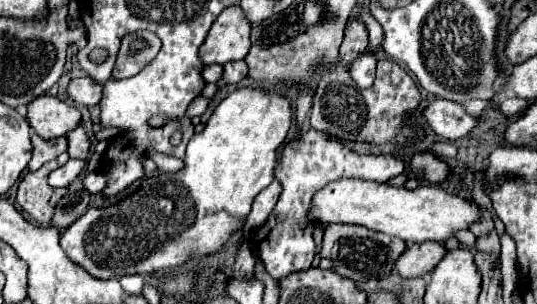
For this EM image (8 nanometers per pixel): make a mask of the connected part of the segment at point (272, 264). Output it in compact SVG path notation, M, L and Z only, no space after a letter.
M313 128L301 130L299 138L289 142L283 150L283 158L277 162L275 178L283 184L283 192L275 210L269 214L267 222L253 232L249 238L251 248L259 258L265 260L267 272L279 280L291 272L311 268L315 246L313 246L313 228L315 224L307 218L309 204L315 190L321 190L327 182L347 176L347 178L367 178L375 182L387 182L399 174L403 174L405 162L397 158L393 152L379 154L379 156L361 156L353 154L343 142L327 140L327 134L317 132Z

